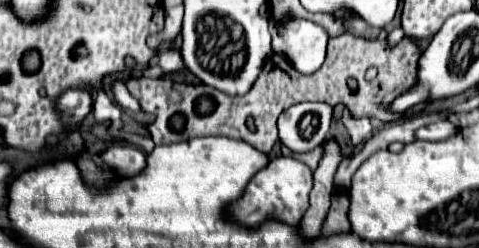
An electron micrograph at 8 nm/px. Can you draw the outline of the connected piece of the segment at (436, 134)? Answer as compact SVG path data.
M437 121L437 123L431 123L431 125L425 125L421 129L417 129L415 133L415 139L423 141L443 141L443 139L449 139L451 135L455 135L457 127L449 121Z

